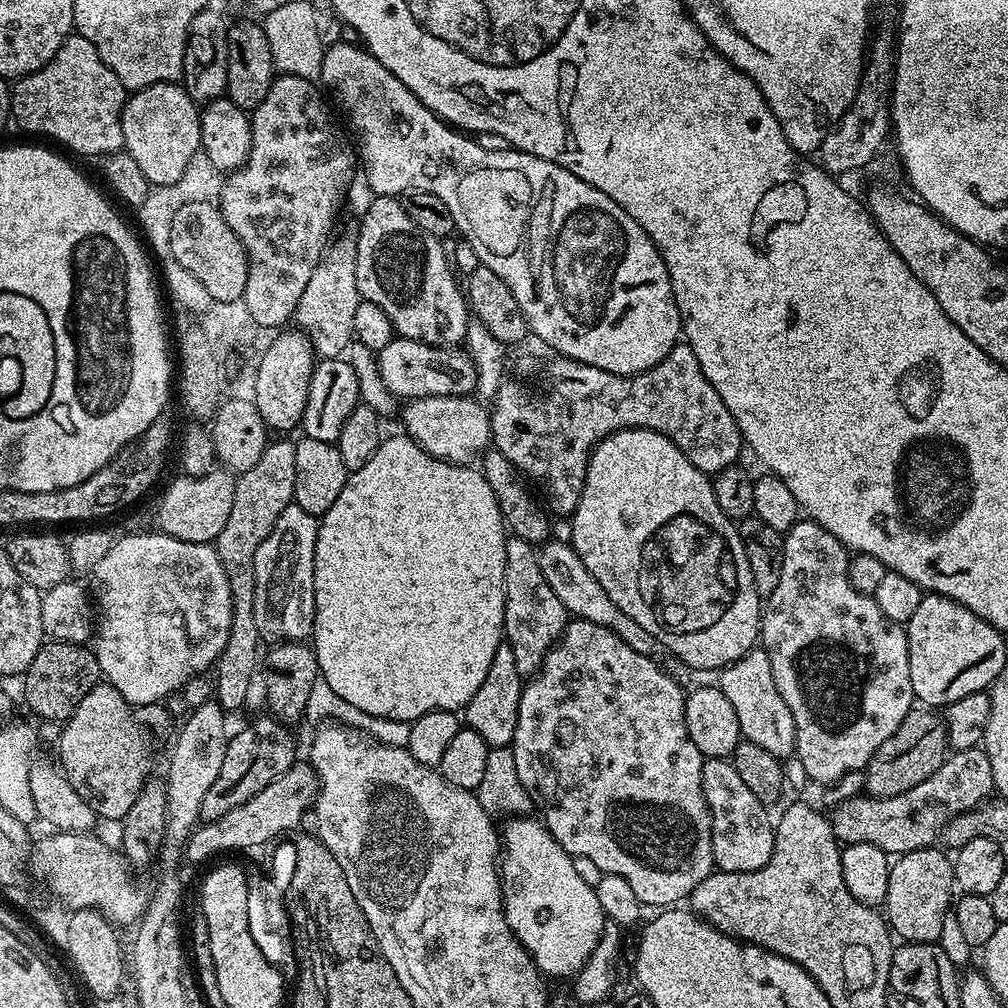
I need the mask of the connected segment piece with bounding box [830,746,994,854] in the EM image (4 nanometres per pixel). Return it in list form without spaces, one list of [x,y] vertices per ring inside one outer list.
[[[983,747],[961,748],[953,751],[914,790],[894,794],[894,798],[878,798],[861,794],[831,809],[832,829],[841,845],[873,844],[889,854],[903,854],[919,848],[931,848],[937,843],[936,835],[943,833],[949,820],[958,814],[979,808],[993,795],[990,758]]]

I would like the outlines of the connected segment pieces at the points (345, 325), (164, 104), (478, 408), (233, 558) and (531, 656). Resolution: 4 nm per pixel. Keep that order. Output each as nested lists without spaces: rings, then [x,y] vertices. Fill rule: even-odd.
[[[350,230],[336,242],[334,240],[327,245],[314,274],[310,274],[310,283],[306,285],[306,291],[298,302],[294,317],[295,327],[307,336],[317,357],[343,357],[348,351],[348,345],[353,343],[354,313],[357,312],[361,301],[356,273],[357,262],[356,232]]]
[[[179,83],[137,88],[124,101],[120,115],[123,151],[138,162],[149,185],[177,183],[200,147],[201,109]]]
[[[475,395],[427,396],[407,401],[403,405],[403,431],[431,456],[436,456],[439,460],[449,460],[451,464],[471,465],[472,459],[477,455],[476,460],[482,450],[489,447],[492,438],[492,417],[489,409],[484,409],[476,399]]]
[[[273,439],[258,458],[258,463],[250,466],[250,470],[239,473],[234,490],[234,506],[230,510],[230,519],[222,526],[222,534],[214,541],[218,558],[222,562],[222,570],[226,570],[226,578],[230,582],[232,595],[232,625],[230,638],[226,638],[226,646],[220,659],[214,665],[216,672],[215,699],[224,707],[225,713],[233,714],[248,700],[248,691],[252,688],[252,679],[258,676],[258,661],[262,656],[262,637],[254,622],[254,554],[258,554],[258,546],[266,542],[270,530],[274,530],[274,522],[278,522],[282,510],[293,503],[294,478],[296,477],[296,445],[290,439]]]
[[[513,534],[508,536],[504,575],[504,640],[514,650],[514,666],[518,666],[518,674],[522,678],[536,675],[545,654],[559,640],[570,619],[554,590],[546,586],[536,553],[532,542]]]

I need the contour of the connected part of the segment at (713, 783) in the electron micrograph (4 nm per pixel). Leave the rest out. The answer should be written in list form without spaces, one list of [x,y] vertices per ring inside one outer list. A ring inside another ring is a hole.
[[[708,758],[702,766],[702,794],[712,819],[714,862],[722,872],[749,872],[770,862],[774,850],[773,821],[768,821],[769,809],[757,798],[754,790],[742,782],[731,759]]]

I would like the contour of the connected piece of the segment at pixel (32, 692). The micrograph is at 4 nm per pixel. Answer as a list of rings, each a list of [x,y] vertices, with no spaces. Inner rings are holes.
[[[53,640],[40,645],[34,662],[30,662],[27,672],[23,673],[24,700],[36,716],[44,720],[67,721],[76,713],[76,708],[90,694],[96,684],[101,683],[100,667],[95,651],[82,644],[67,644]]]

